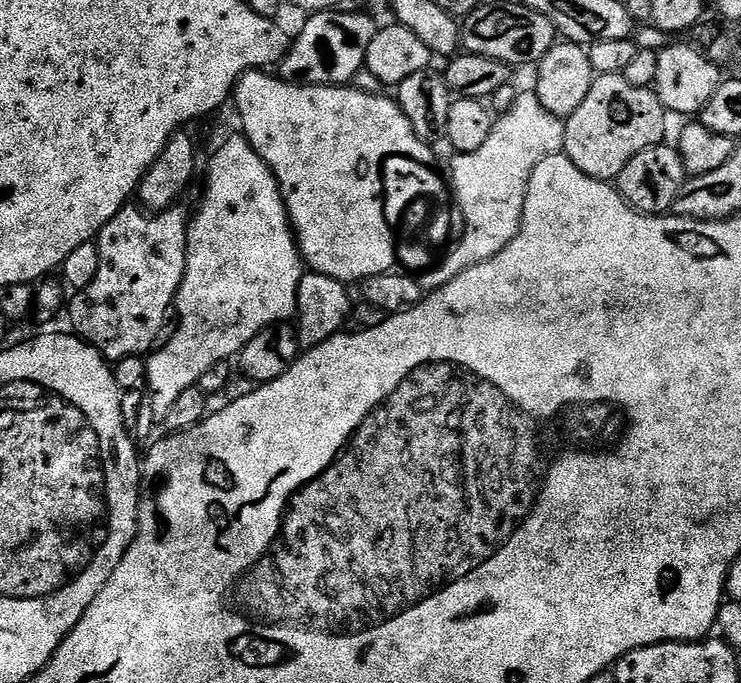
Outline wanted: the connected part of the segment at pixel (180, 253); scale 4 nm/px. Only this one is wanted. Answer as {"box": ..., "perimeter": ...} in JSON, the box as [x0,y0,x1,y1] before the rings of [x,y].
{"box":[70,206,190,362],"perimeter":[[[125,206],[118,214],[114,214],[114,218],[110,218],[110,222],[106,222],[106,226],[101,230],[98,237],[98,247],[100,249],[100,261],[98,262],[98,275],[94,278],[94,282],[90,282],[90,286],[77,291],[76,296],[71,297],[70,308],[72,304],[72,324],[75,335],[79,336],[86,344],[91,344],[105,360],[115,362],[126,358],[127,356],[143,357],[145,354],[153,351],[156,339],[160,336],[160,331],[164,328],[164,319],[168,316],[168,311],[171,313],[174,308],[174,301],[177,292],[180,291],[180,283],[184,280],[184,271],[186,270],[186,258],[188,257],[188,226],[190,223],[189,217],[184,217],[184,212],[180,206],[165,208],[163,212],[152,212],[141,210],[139,207]]]}

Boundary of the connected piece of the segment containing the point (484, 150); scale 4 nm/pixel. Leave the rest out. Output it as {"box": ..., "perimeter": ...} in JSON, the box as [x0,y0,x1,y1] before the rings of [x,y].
{"box":[419,92,564,293],"perimeter":[[[532,92],[518,93],[514,106],[510,106],[510,110],[495,117],[490,138],[486,138],[486,143],[478,146],[478,150],[461,152],[451,157],[456,163],[456,188],[460,188],[460,200],[464,200],[464,212],[468,212],[468,235],[456,252],[452,253],[451,260],[448,260],[444,267],[432,273],[432,276],[419,280],[425,293],[436,292],[442,286],[454,282],[458,274],[470,270],[470,266],[478,266],[494,258],[494,254],[498,254],[506,246],[510,246],[510,242],[520,229],[524,199],[528,197],[528,183],[530,174],[534,174],[534,166],[538,166],[542,158],[563,153],[563,150],[564,120],[546,110],[536,93]]]}

